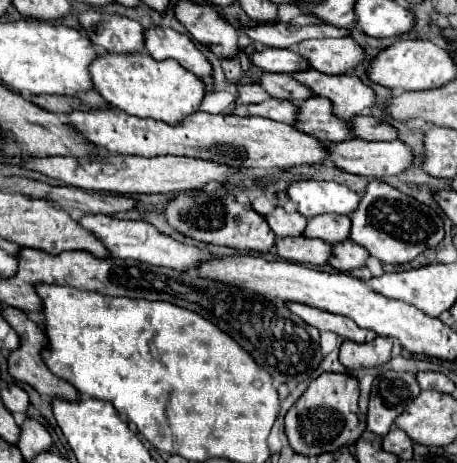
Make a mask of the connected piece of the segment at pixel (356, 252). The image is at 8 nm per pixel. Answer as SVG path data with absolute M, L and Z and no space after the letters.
M345 241L333 247L333 255L329 265L337 271L353 271L365 265L365 261L369 259L367 249L363 249L361 245L355 245L353 241Z

